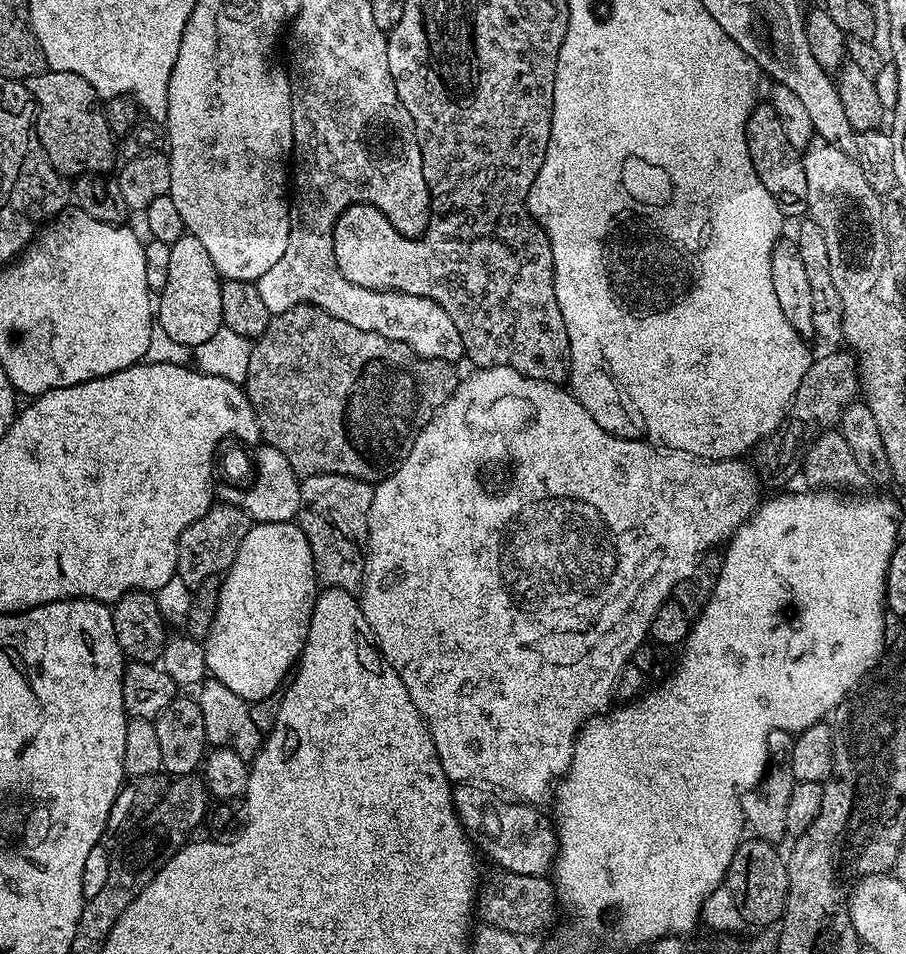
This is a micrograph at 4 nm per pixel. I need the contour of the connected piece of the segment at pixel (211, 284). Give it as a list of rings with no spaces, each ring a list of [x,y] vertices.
[[[186,234],[171,246],[166,286],[158,293],[158,321],[171,338],[194,350],[223,325],[220,293],[222,277],[214,262],[210,262],[210,253],[203,248],[202,242],[198,242],[198,238]]]

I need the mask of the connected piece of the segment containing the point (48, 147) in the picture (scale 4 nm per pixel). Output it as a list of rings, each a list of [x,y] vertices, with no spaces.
[[[45,70],[27,80],[35,108],[36,133],[50,162],[65,177],[79,178],[85,174],[104,174],[112,164],[114,137],[106,122],[102,98],[78,74]]]

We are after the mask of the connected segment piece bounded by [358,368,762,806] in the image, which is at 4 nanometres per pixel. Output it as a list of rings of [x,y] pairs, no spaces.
[[[513,368],[472,370],[468,377],[465,375],[461,379],[451,398],[433,414],[430,423],[420,431],[410,454],[406,454],[403,462],[385,480],[379,481],[375,485],[372,501],[370,502],[370,514],[368,515],[364,586],[358,596],[360,609],[370,626],[372,637],[376,640],[376,647],[380,649],[384,661],[396,671],[398,678],[402,678],[402,686],[406,686],[414,706],[427,722],[430,734],[434,738],[436,753],[442,762],[442,770],[448,775],[449,780],[453,782],[475,782],[481,786],[487,786],[489,789],[499,790],[511,797],[513,801],[533,806],[543,805],[542,802],[547,796],[549,799],[554,785],[568,771],[577,734],[588,720],[591,720],[593,716],[601,715],[613,703],[618,674],[622,670],[622,666],[629,664],[634,650],[637,650],[641,643],[649,639],[654,614],[658,614],[658,610],[663,604],[669,603],[676,585],[688,577],[690,570],[694,570],[697,560],[709,550],[715,549],[712,548],[715,544],[721,543],[720,545],[723,545],[731,540],[732,535],[740,529],[741,524],[756,511],[761,503],[760,488],[762,489],[762,481],[755,467],[751,463],[743,464],[744,462],[740,458],[735,460],[704,460],[700,456],[686,454],[682,450],[658,448],[655,444],[648,444],[644,440],[627,440],[624,436],[612,436],[606,430],[602,430],[602,426],[598,426],[598,422],[594,422],[594,418],[590,418],[590,414],[586,414],[586,410],[577,402],[571,391],[555,384],[547,384],[541,380],[523,376],[515,372]]]

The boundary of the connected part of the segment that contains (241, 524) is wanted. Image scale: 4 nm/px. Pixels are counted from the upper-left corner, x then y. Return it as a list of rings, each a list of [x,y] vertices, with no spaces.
[[[235,503],[219,504],[209,508],[202,518],[198,518],[198,522],[186,526],[186,530],[182,530],[182,538],[178,538],[176,575],[186,582],[188,588],[195,589],[206,578],[227,572],[238,554],[242,538],[246,538],[248,533],[250,521],[243,508]]]

